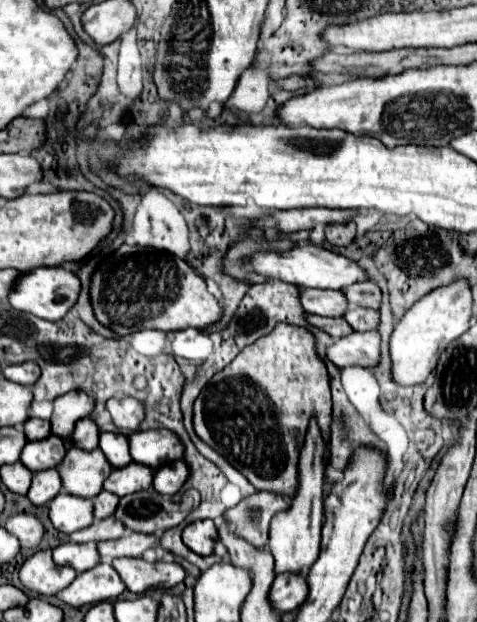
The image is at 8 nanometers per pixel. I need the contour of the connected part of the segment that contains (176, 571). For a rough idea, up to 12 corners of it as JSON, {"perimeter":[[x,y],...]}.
{"perimeter":[[112,562],[126,588],[142,594],[172,588],[186,572],[176,562]]}

